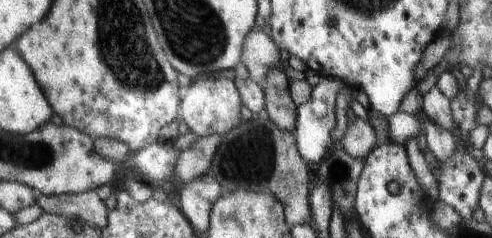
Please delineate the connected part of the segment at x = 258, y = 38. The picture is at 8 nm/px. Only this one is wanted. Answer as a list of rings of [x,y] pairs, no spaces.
[[[256,28],[250,30],[244,39],[241,61],[248,69],[249,77],[261,86],[268,69],[283,63],[275,42]]]

